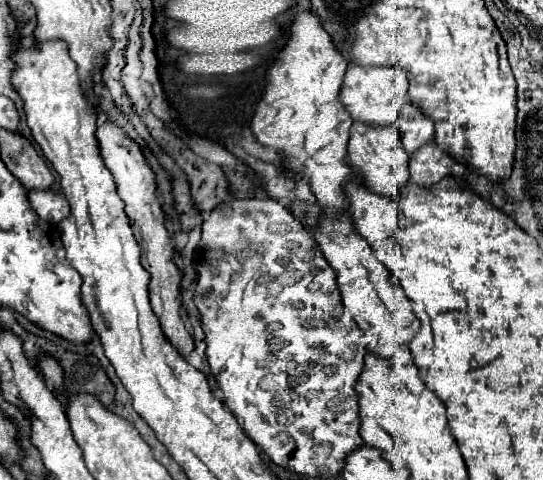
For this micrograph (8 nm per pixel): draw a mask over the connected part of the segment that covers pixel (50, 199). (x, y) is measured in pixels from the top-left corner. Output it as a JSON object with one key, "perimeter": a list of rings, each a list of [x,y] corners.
{"perimeter":[[[30,190],[28,200],[34,212],[38,212],[38,216],[50,226],[58,226],[60,220],[70,216],[70,206],[66,204],[66,198],[54,190]]]}

